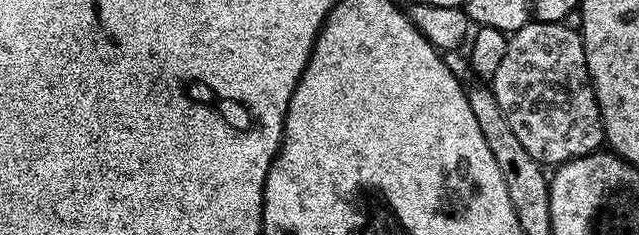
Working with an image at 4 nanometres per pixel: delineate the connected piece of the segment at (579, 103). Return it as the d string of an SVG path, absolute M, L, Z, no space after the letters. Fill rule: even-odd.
M534 19L509 36L507 54L495 70L491 87L503 118L511 125L511 131L518 136L527 154L535 158L542 166L560 166L569 160L583 158L598 151L605 138L605 127L601 121L601 111L597 95L593 89L593 80L589 77L585 44L581 41L580 32L571 30L566 24L552 24Z

